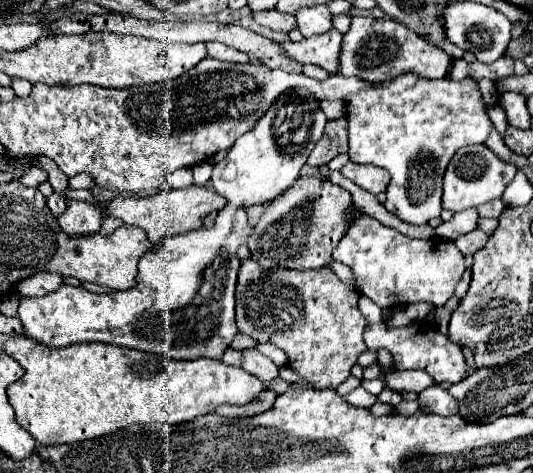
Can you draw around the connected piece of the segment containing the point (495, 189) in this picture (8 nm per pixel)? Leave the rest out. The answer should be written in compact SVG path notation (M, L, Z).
M471 145L459 149L447 167L443 177L443 207L451 211L463 211L467 207L479 207L503 195L505 187L513 181L517 167L501 161L487 145Z

